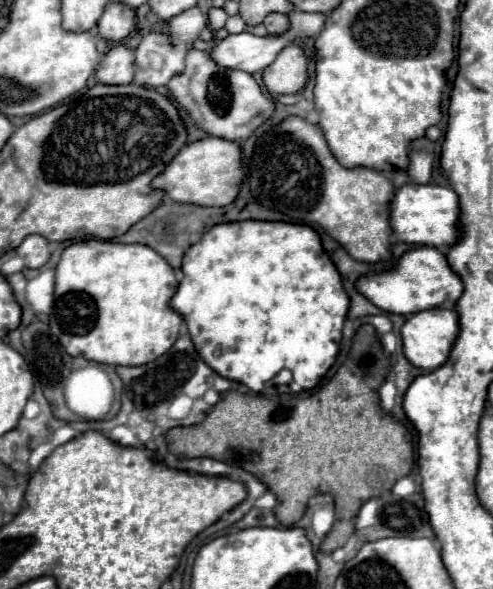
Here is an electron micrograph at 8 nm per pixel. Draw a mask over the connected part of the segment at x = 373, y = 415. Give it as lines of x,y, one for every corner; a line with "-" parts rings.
363,325
359,327
353,339
353,349
345,365
347,369
343,367
341,373
335,373
335,377
327,385
323,385
321,391
305,399
299,399
295,395
281,395
277,397
277,401
267,399
263,395
253,395
253,393
243,395
239,391
227,391
233,395
227,397
221,395
221,401
207,413
203,425
173,427
171,431
167,431
165,439
169,451
173,455
183,455
187,459
205,457
205,453
209,457
211,453
211,459
239,465
245,471
253,473
269,487
269,491
277,495
275,515
283,525
297,523
305,513
307,501
317,493
331,493
335,497
337,519
355,519
365,501
387,493
399,477
409,475
415,463
409,429
403,423
395,421
379,405
377,389
383,385
389,373
389,365
391,365
391,355
383,349
377,331
373,327

